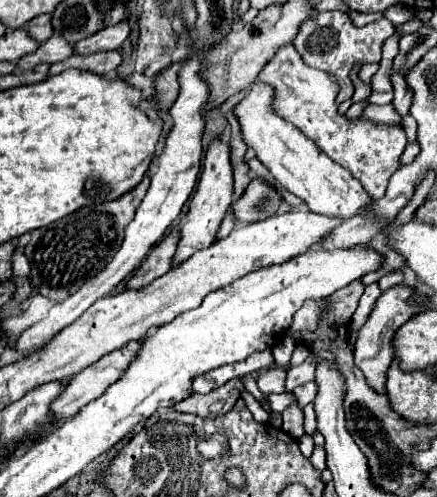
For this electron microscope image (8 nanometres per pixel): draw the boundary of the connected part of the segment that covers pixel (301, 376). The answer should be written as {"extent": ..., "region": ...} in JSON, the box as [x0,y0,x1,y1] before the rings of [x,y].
{"extent":[286,357,316,391],"region":[[[308,357],[302,365],[298,367],[290,367],[288,369],[288,377],[286,377],[286,391],[292,391],[294,387],[314,379],[314,373],[316,373],[316,361],[312,357]]]}

